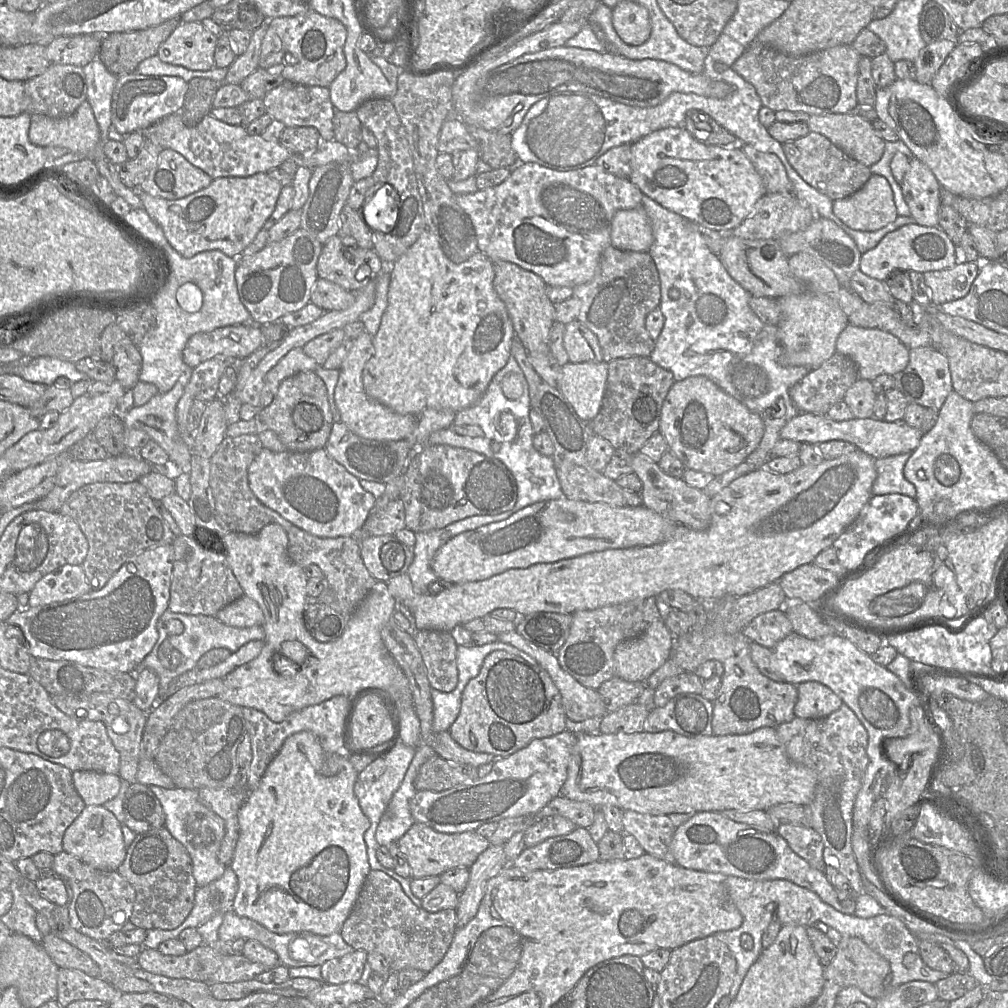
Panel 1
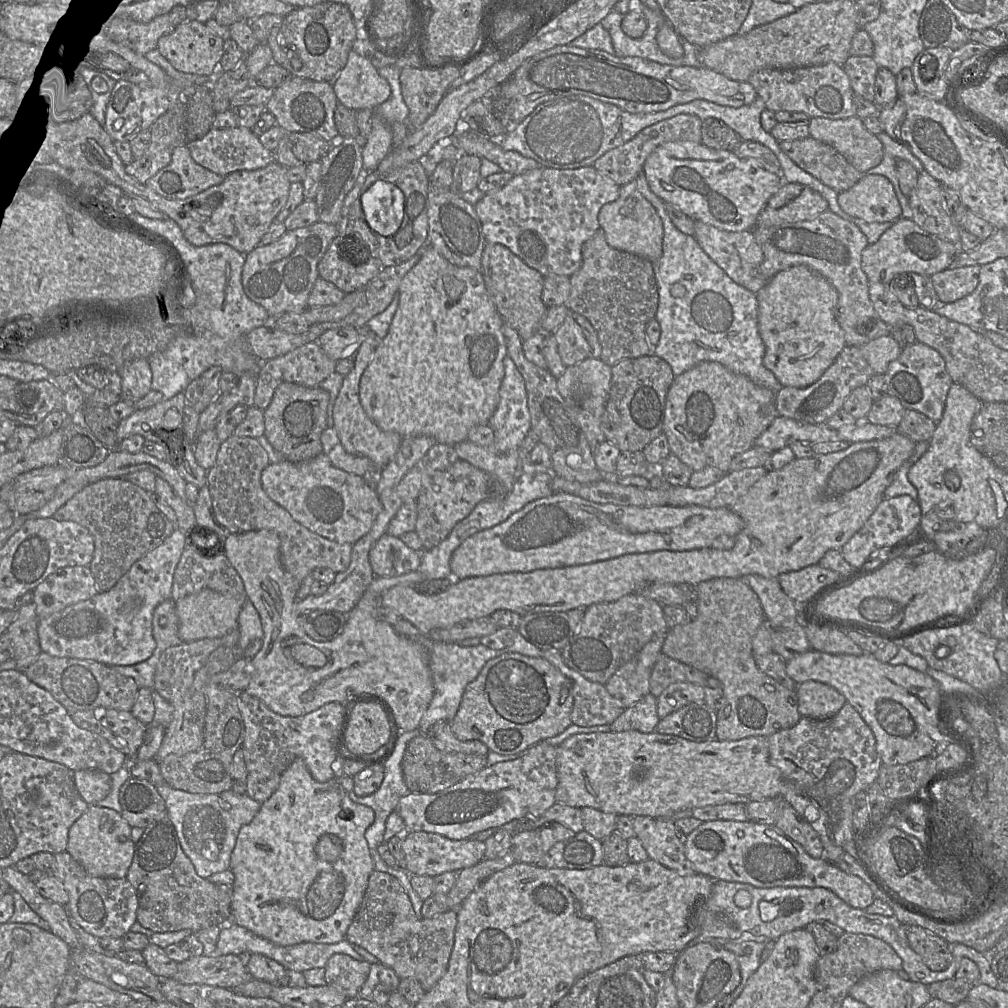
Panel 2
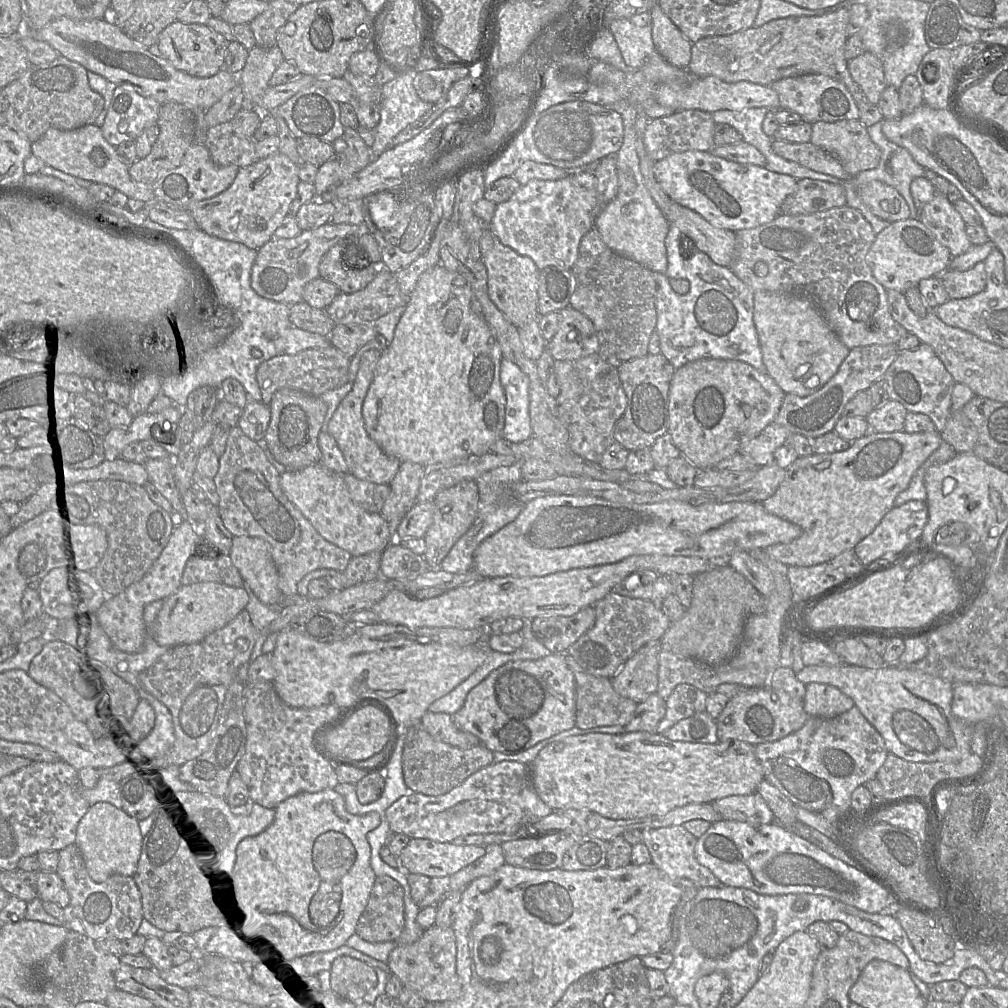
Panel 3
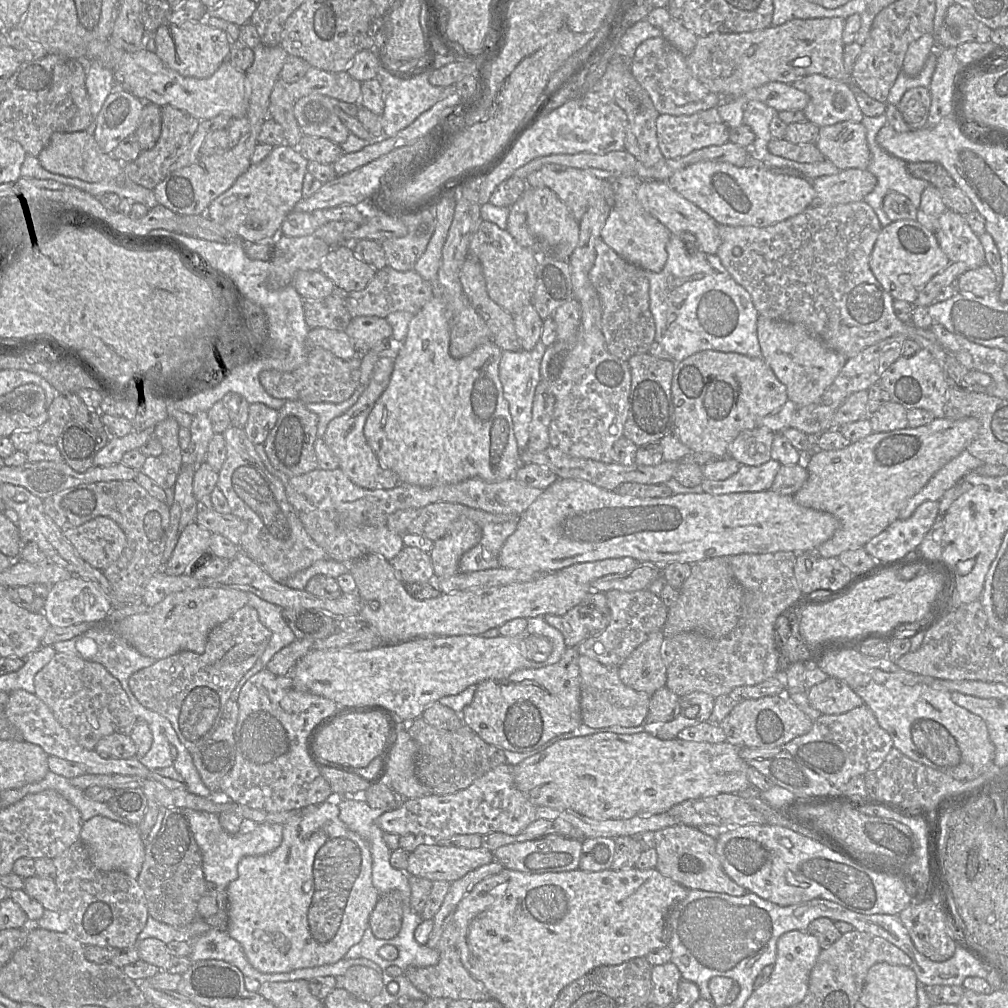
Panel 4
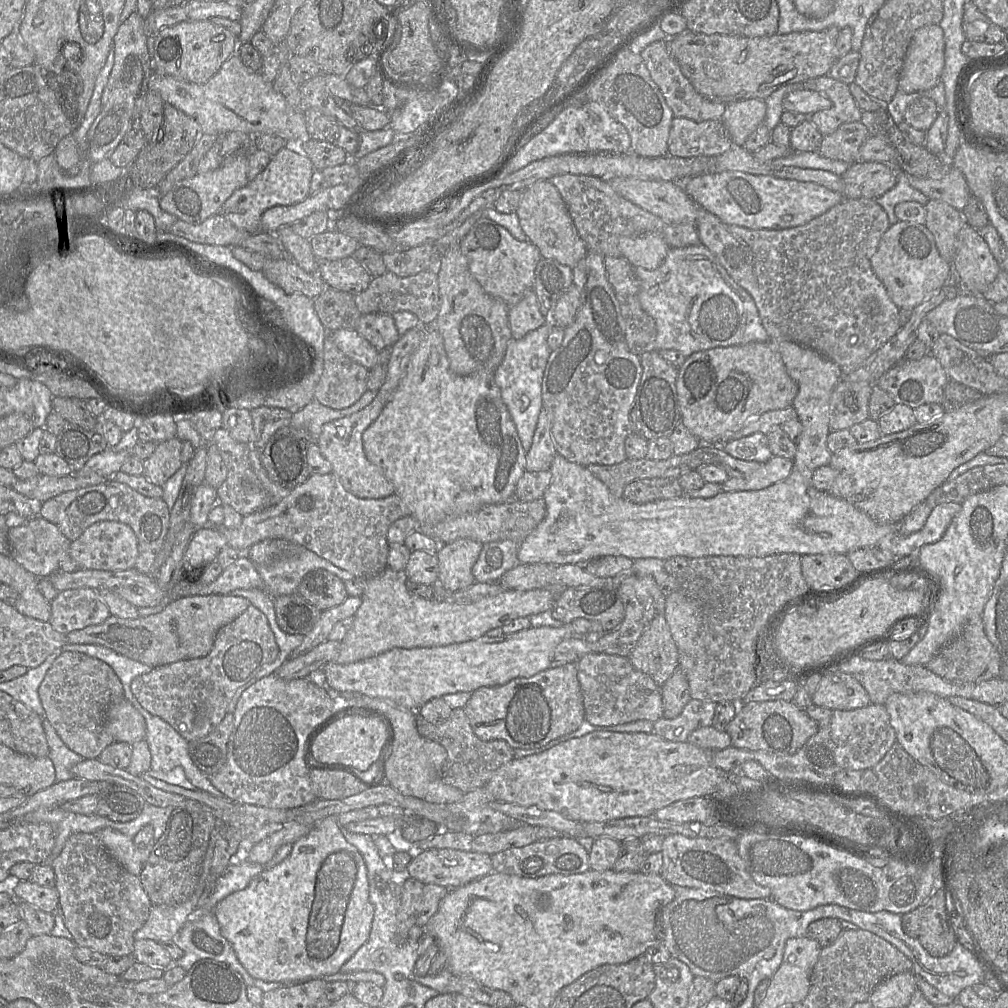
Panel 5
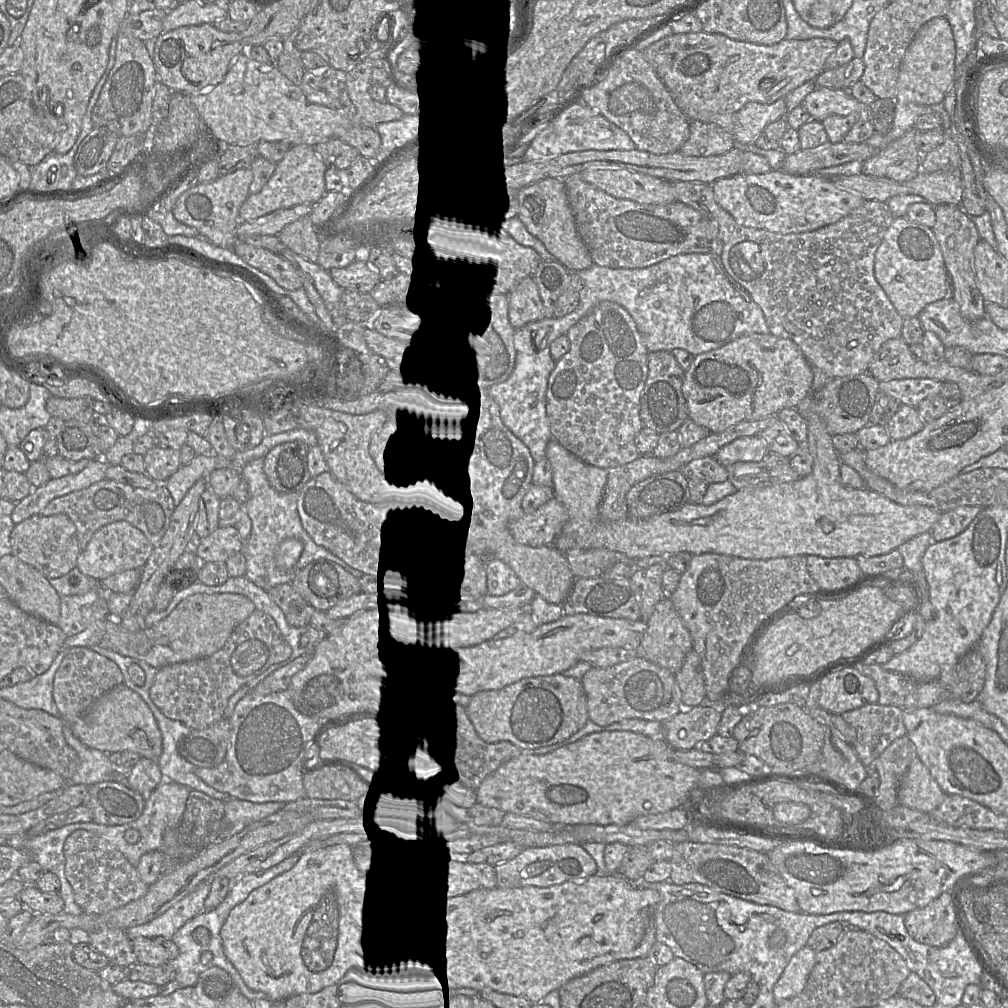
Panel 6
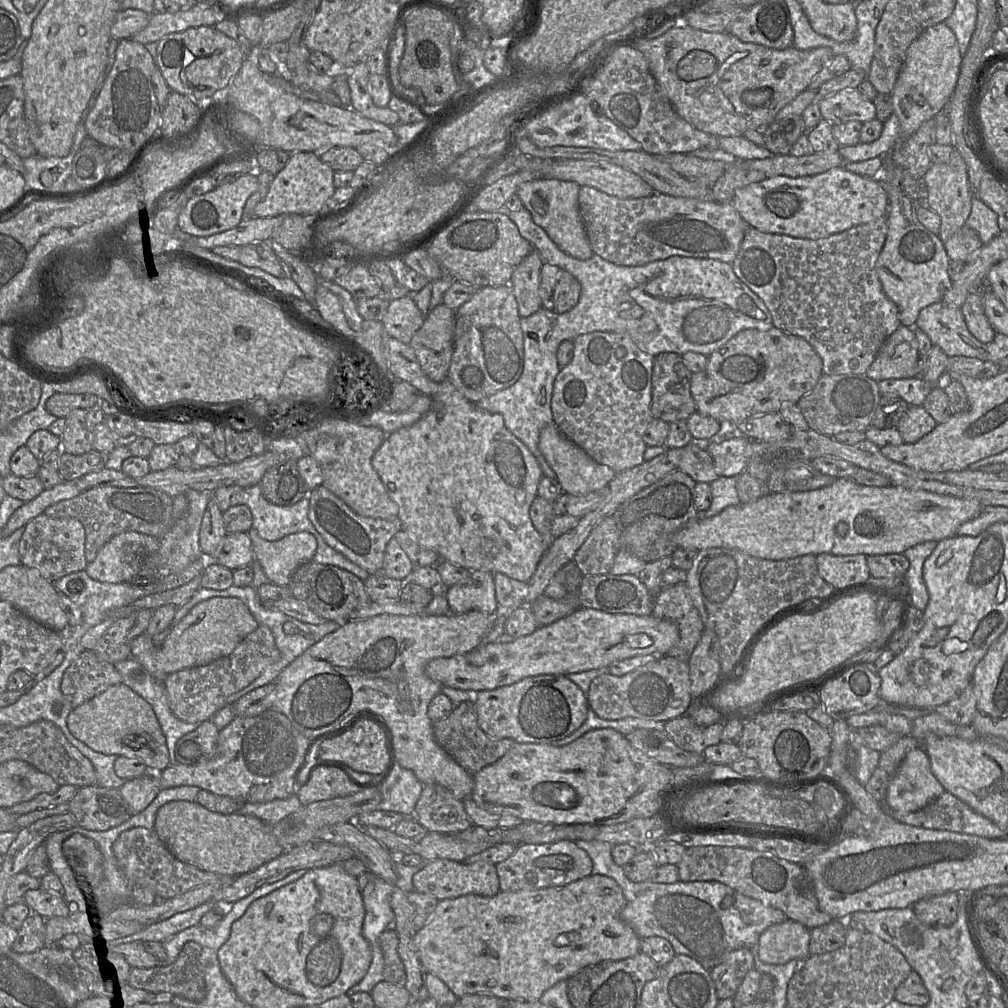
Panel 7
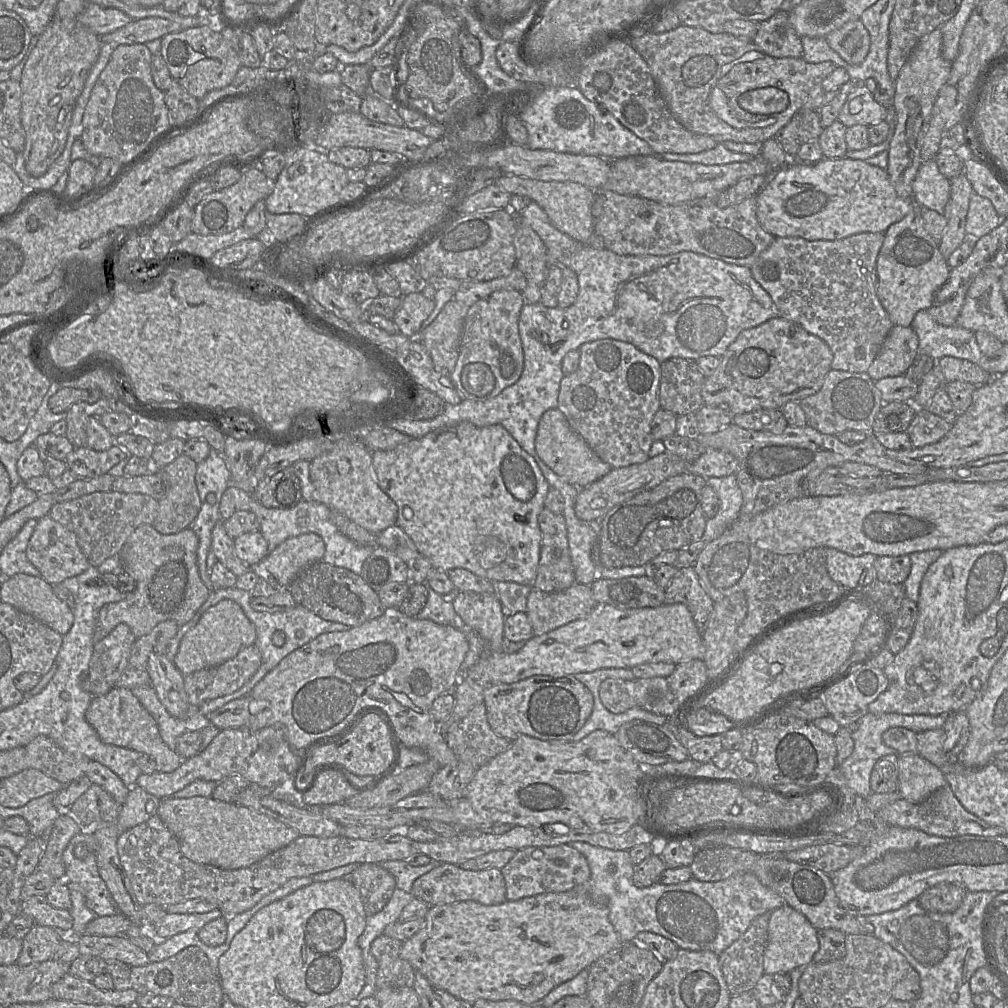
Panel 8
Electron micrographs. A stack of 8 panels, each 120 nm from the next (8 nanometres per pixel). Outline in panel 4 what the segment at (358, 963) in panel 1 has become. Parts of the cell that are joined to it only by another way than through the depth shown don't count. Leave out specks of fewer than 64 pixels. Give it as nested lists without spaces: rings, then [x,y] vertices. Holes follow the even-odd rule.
[[[353,965],[343,976],[335,976],[336,987],[343,988],[355,998],[370,1002],[383,988],[382,974],[363,965]]]

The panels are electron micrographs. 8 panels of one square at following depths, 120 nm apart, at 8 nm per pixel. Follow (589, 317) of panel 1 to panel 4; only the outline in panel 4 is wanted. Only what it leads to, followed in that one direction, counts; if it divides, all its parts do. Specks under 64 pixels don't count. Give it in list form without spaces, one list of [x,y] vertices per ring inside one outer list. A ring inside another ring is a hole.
[[[601,238],[595,244],[596,258],[589,273],[589,279],[596,289],[602,304],[601,330],[605,345],[609,353],[615,357],[628,361],[632,356],[647,353],[655,341],[656,326],[650,311],[650,284],[646,271],[620,257]]]

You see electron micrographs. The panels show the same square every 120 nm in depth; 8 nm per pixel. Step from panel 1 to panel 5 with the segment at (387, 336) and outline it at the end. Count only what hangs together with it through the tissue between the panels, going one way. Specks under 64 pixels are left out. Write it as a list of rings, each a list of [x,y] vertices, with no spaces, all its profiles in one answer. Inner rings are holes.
[[[435,321],[434,325],[424,325],[424,326],[425,326],[425,337],[421,341],[421,343],[418,346],[418,348],[416,349],[416,351],[412,354],[410,361],[409,361],[409,364],[408,364],[408,367],[407,367],[407,370],[406,370],[406,374],[402,378],[402,380],[400,381],[399,386],[396,389],[392,399],[385,405],[385,407],[381,411],[379,417],[363,432],[363,435],[362,435],[363,448],[364,448],[364,453],[366,455],[366,458],[369,460],[369,462],[371,462],[375,466],[377,466],[382,471],[382,473],[384,474],[386,479],[393,485],[394,494],[396,494],[404,502],[404,504],[408,507],[409,516],[414,518],[417,522],[417,529],[418,529],[418,525],[420,525],[420,524],[437,524],[437,523],[442,522],[443,520],[445,520],[449,517],[454,517],[454,516],[458,516],[458,515],[476,512],[480,508],[487,506],[487,505],[502,504],[502,503],[506,503],[506,502],[510,501],[511,499],[513,499],[513,497],[515,497],[515,489],[516,489],[516,485],[517,485],[518,480],[523,475],[523,473],[526,471],[525,470],[525,451],[523,450],[521,441],[518,437],[516,427],[512,421],[510,413],[509,413],[505,403],[502,400],[500,389],[495,383],[494,372],[479,371],[479,372],[476,372],[476,373],[473,373],[473,374],[470,374],[467,376],[456,375],[450,369],[449,360],[448,360],[448,357],[447,357],[445,349],[444,349],[443,338],[442,338],[440,332],[438,331],[438,329],[436,328],[436,321]]]

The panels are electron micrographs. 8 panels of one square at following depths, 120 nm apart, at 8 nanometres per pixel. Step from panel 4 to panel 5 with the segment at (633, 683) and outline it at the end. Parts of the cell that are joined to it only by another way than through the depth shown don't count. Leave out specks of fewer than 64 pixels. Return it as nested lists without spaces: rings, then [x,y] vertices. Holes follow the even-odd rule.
[[[664,614],[646,627],[627,656],[632,666],[662,687],[679,665],[679,654]]]

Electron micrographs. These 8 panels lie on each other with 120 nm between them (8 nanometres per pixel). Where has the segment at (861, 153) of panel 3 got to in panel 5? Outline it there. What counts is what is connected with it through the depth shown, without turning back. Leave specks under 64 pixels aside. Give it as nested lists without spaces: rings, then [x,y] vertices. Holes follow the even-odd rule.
[[[861,121],[842,124],[833,133],[823,137],[818,152],[825,158],[849,164],[863,162],[859,160],[859,149],[869,136],[868,128]]]

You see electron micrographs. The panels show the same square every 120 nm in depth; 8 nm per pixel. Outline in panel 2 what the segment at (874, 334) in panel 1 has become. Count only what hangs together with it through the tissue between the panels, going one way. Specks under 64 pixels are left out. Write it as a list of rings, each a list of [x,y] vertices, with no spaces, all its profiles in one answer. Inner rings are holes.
[[[882,336],[860,347],[875,374],[885,374],[891,362],[901,354],[903,347],[892,337]]]

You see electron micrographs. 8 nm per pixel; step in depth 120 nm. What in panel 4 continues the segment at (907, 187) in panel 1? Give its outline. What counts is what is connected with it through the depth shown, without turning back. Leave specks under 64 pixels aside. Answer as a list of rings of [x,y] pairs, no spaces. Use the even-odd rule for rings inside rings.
[[[947,209],[940,216],[934,234],[951,262],[964,262],[969,269],[986,264],[980,238],[972,231],[964,215]]]

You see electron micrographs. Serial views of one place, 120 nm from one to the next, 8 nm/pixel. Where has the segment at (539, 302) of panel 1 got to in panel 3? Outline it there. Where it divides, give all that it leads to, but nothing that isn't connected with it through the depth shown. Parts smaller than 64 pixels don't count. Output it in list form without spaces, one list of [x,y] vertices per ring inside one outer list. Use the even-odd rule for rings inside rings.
[[[488,225],[480,238],[480,252],[487,270],[488,294],[496,307],[517,328],[538,318],[538,288],[540,271],[529,257],[519,255],[503,245]]]

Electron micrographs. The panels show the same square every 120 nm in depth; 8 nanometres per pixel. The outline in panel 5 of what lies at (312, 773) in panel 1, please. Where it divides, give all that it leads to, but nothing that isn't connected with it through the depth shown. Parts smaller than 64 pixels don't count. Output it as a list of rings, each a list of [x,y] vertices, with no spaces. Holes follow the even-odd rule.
[[[331,815],[316,822],[304,837],[292,844],[290,854],[282,862],[272,868],[264,869],[243,890],[226,896],[216,904],[212,912],[220,925],[221,935],[231,944],[238,960],[253,978],[292,985],[321,979],[324,976],[339,972],[343,964],[368,940],[374,906],[369,899],[369,881],[365,861],[359,850],[351,845],[341,833],[337,816]]]

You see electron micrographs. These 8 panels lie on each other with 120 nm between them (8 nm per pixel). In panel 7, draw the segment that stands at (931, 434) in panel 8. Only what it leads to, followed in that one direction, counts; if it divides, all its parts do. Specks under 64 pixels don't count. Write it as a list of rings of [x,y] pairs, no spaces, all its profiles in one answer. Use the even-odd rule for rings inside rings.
[[[910,406],[900,418],[896,429],[903,441],[911,444],[931,432],[937,424],[923,406]]]

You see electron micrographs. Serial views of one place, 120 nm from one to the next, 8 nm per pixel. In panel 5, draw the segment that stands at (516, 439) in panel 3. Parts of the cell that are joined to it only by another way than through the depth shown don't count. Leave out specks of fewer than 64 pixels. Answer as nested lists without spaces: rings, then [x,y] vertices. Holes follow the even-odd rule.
[[[548,320],[523,338],[518,340],[512,338],[507,345],[502,362],[494,372],[495,383],[500,389],[502,400],[510,413],[525,453],[531,448],[539,413],[543,408],[541,384],[551,352],[547,338],[553,326],[554,323]]]

